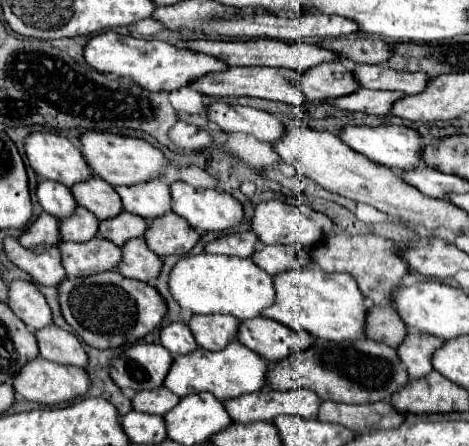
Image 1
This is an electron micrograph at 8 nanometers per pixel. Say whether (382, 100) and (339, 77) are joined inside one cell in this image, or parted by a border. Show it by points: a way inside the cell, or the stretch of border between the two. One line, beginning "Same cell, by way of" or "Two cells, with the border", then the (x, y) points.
Two cells, with the border (324, 102), (326, 100), (338, 99), (342, 96), (350, 96), (354, 92), (358, 92), (360, 88)

